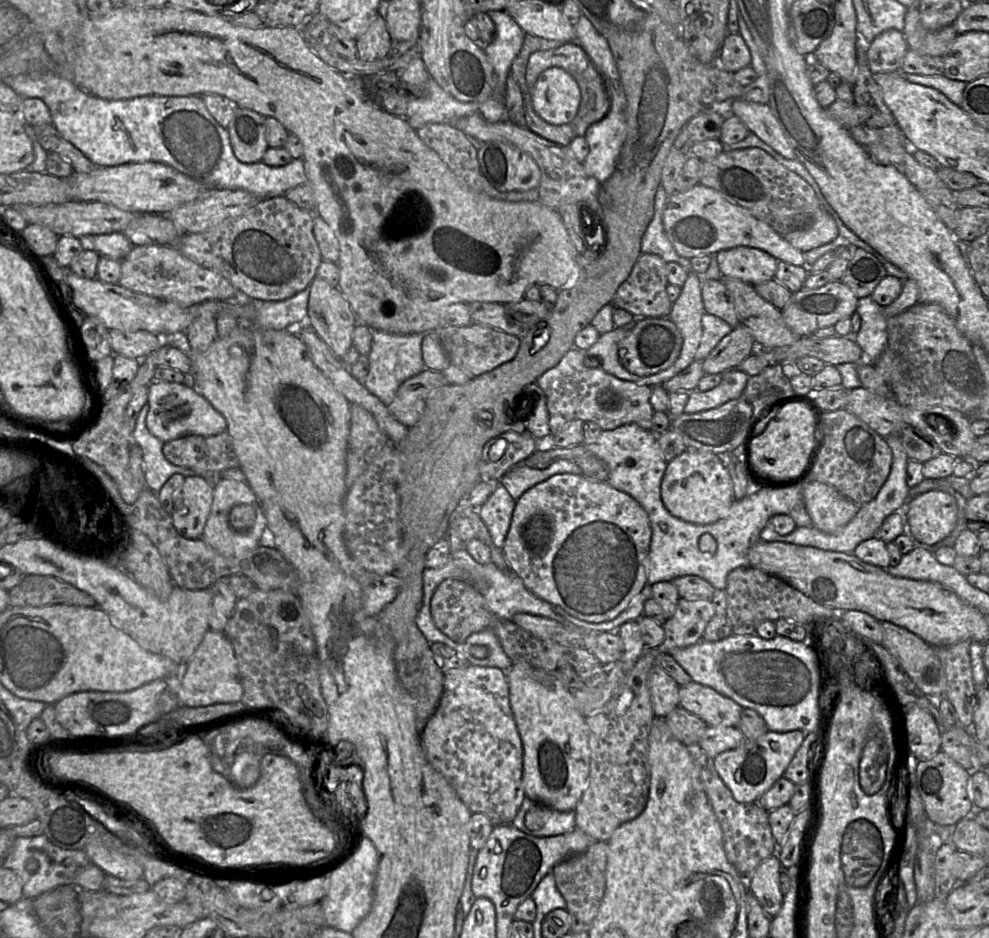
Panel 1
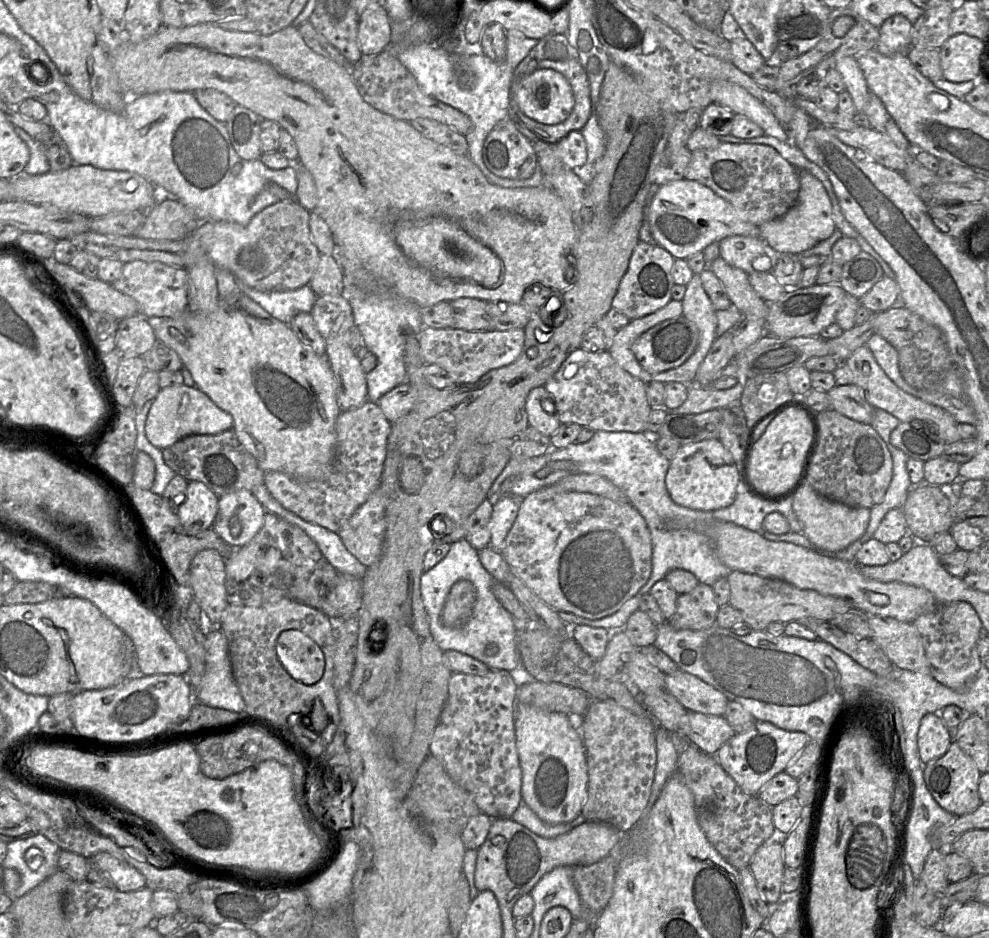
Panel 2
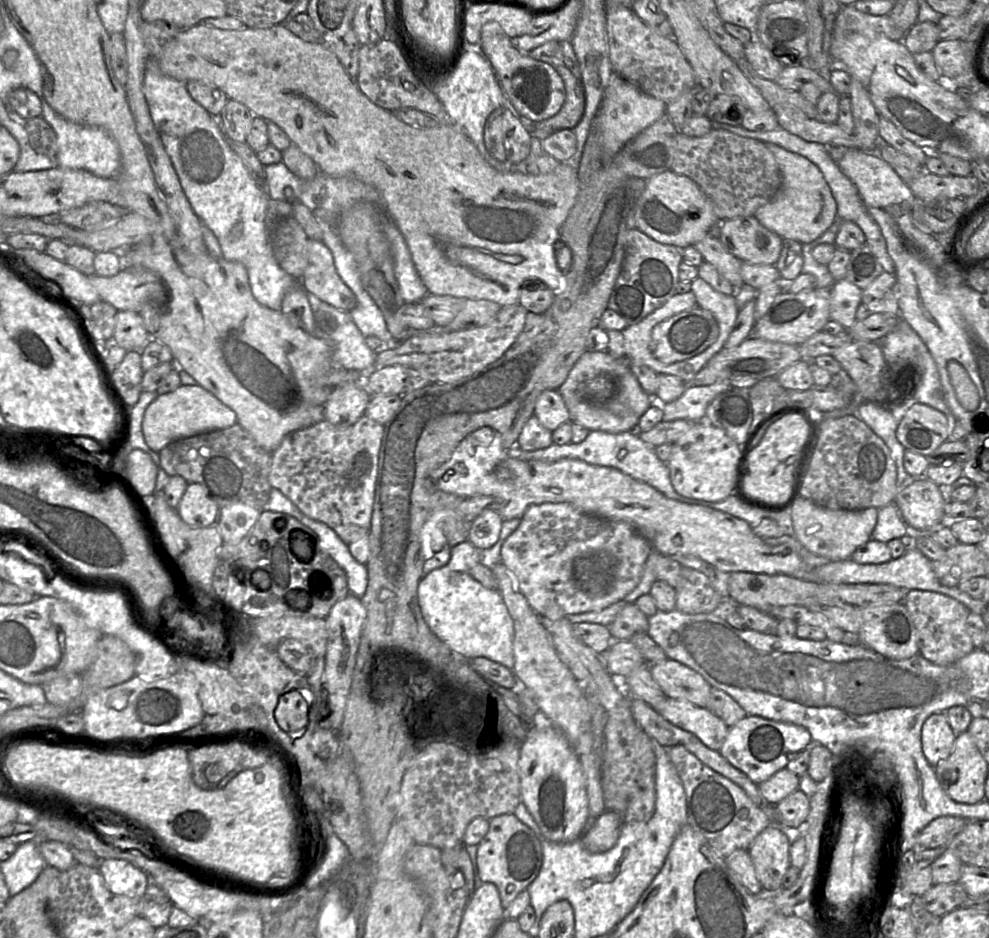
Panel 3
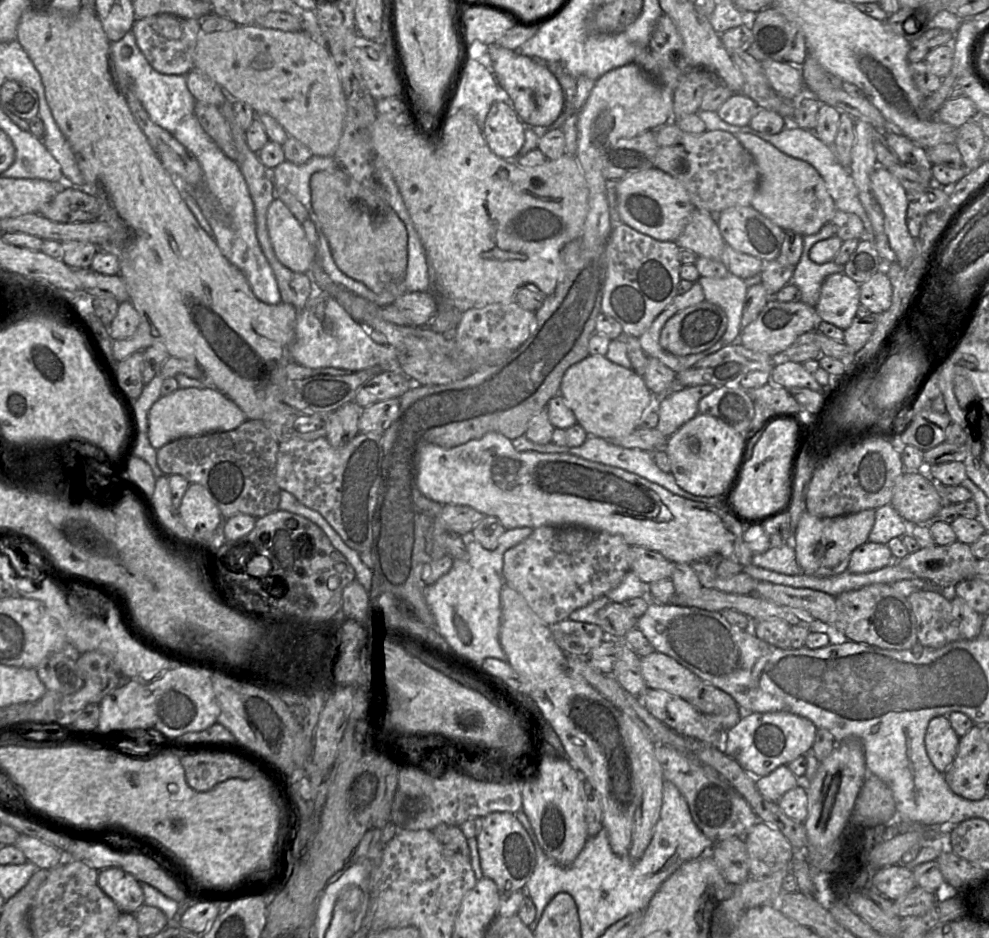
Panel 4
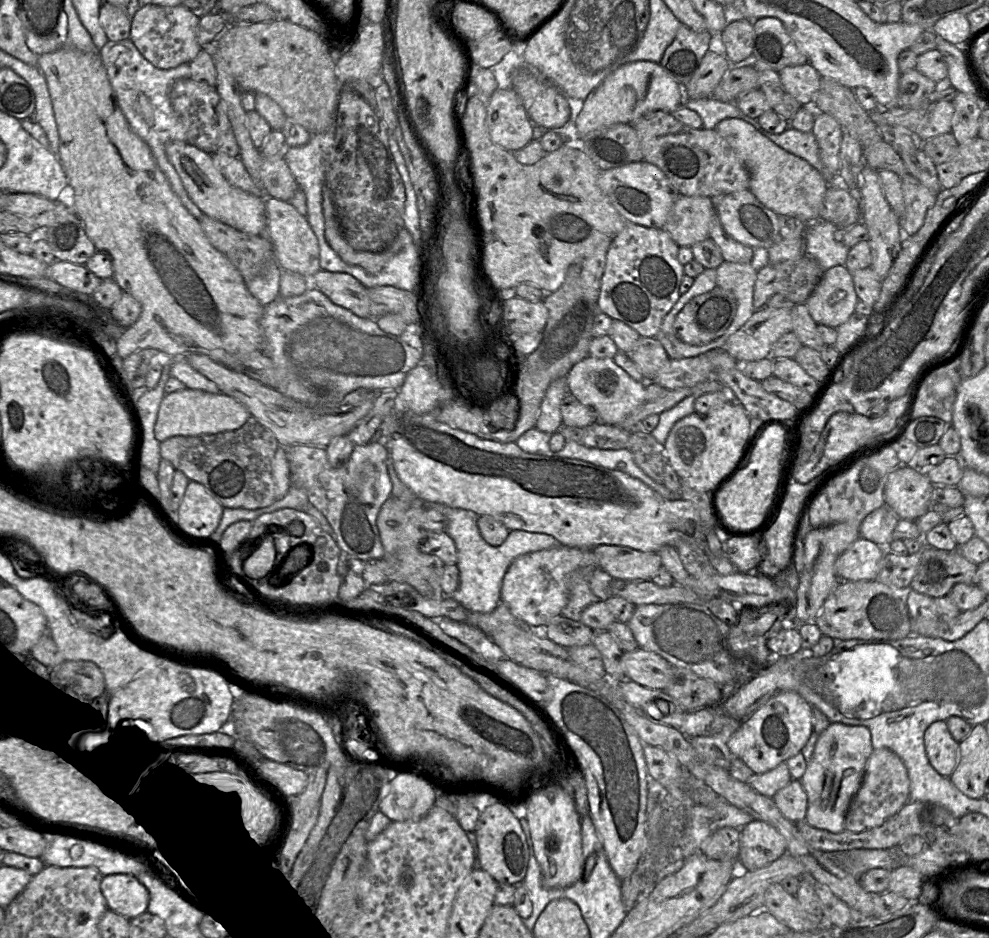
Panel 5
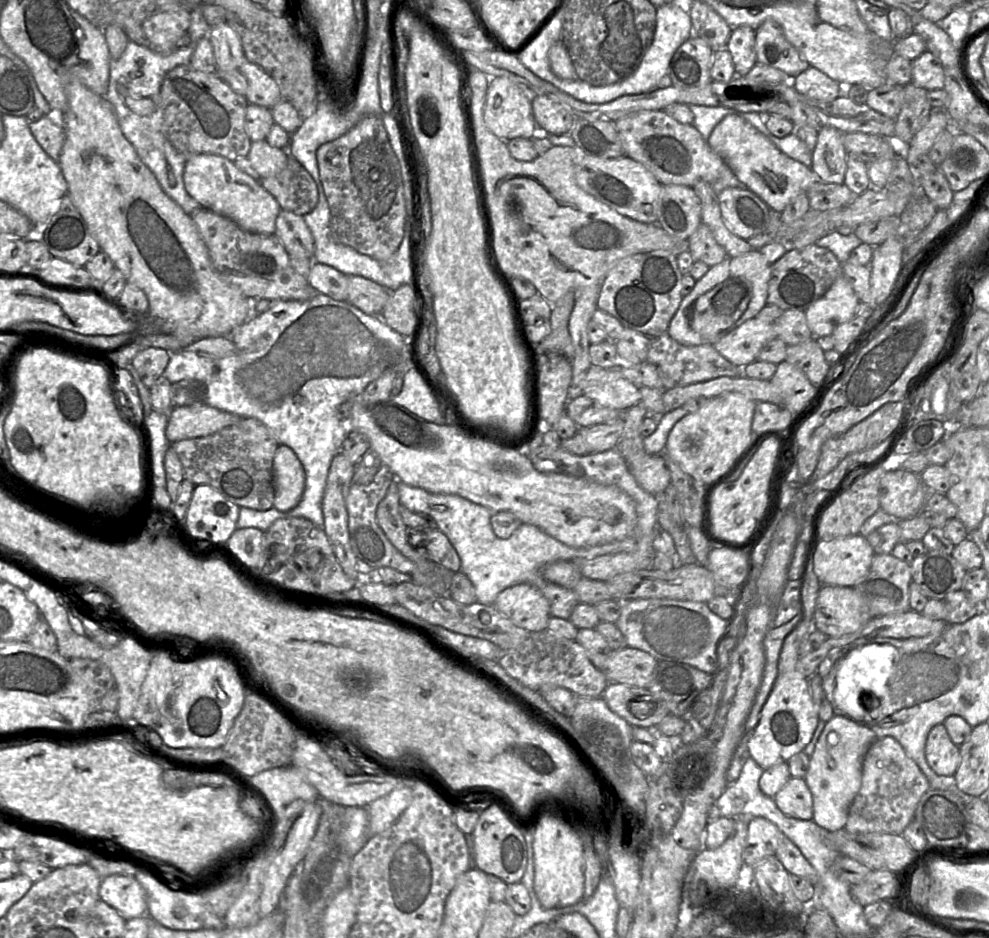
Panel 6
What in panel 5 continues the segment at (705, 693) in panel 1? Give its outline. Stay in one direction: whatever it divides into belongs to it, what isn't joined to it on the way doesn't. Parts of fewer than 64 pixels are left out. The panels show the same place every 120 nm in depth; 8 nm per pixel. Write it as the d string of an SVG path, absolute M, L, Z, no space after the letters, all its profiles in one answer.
M640 647L623 654L624 677L648 688L665 690L672 679L672 668L659 654Z

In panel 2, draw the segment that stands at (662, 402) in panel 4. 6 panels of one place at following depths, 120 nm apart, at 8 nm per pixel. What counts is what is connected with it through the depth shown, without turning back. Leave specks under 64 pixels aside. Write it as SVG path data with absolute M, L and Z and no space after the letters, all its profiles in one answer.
M739 379L733 387L723 390L697 384L687 385L687 399L680 407L668 410L670 414L699 414L712 409L723 408L731 403L739 403L744 389L742 379Z

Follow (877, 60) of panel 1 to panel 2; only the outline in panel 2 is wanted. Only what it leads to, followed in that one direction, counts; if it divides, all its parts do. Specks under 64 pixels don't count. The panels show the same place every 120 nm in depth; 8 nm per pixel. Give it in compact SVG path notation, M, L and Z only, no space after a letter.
M902 14L891 16L879 28L875 50L885 56L907 53L913 24Z

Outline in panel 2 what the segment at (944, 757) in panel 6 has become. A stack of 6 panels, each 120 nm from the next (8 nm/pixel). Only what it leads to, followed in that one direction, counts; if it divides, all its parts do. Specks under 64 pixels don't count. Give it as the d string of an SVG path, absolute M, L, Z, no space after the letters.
M927 713L920 721L917 747L923 764L944 755L953 741L953 731L942 720L940 713Z

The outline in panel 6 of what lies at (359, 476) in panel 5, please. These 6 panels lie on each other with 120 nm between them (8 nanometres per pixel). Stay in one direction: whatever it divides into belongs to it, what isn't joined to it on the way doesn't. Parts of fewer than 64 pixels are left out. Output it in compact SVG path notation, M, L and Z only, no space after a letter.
M382 464L371 483L367 485L352 483L350 485L345 497L350 544L357 559L364 561L372 568L390 567L402 573L411 574L415 569L415 564L393 546L380 528L376 518L377 507L395 479L390 468Z

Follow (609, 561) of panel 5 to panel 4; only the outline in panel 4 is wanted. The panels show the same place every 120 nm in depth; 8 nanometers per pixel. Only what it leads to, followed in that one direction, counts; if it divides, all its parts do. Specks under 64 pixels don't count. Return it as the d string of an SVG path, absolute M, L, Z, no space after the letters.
M631 546L630 571L648 586L661 579L670 579L673 563L658 552L640 546Z

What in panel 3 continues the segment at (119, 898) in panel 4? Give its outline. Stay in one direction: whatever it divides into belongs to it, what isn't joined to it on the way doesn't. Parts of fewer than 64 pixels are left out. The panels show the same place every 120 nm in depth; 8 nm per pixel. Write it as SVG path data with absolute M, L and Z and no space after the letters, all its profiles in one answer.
M103 859L98 864L98 871L112 893L131 898L146 897L148 876L131 863L120 859Z

